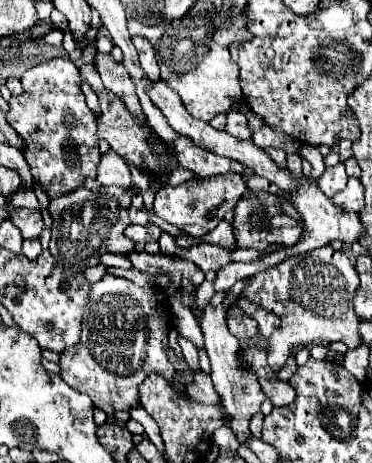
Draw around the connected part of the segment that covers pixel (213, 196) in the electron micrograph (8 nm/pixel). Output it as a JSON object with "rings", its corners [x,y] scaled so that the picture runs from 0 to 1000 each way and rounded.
{"rings":[[[613,371],[597,380],[522,384],[484,402],[446,402],[425,410],[414,428],[414,458],[511,510],[548,510],[586,488],[602,462],[634,445],[640,428],[656,415],[661,415],[661,397],[645,376]]]}

